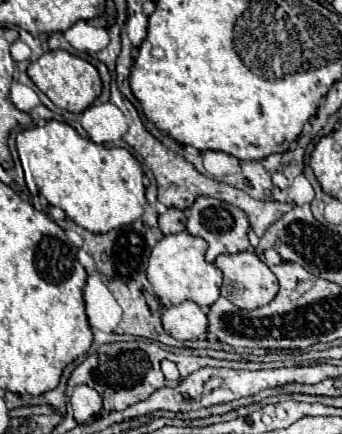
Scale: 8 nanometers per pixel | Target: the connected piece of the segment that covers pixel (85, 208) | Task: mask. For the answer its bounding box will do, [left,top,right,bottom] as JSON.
[17,120,145,234]

